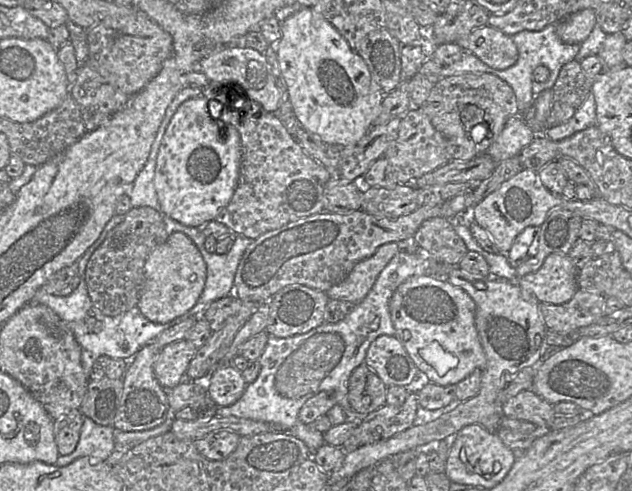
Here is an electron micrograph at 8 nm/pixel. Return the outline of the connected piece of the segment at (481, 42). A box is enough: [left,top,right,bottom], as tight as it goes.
[455,25,519,70]

